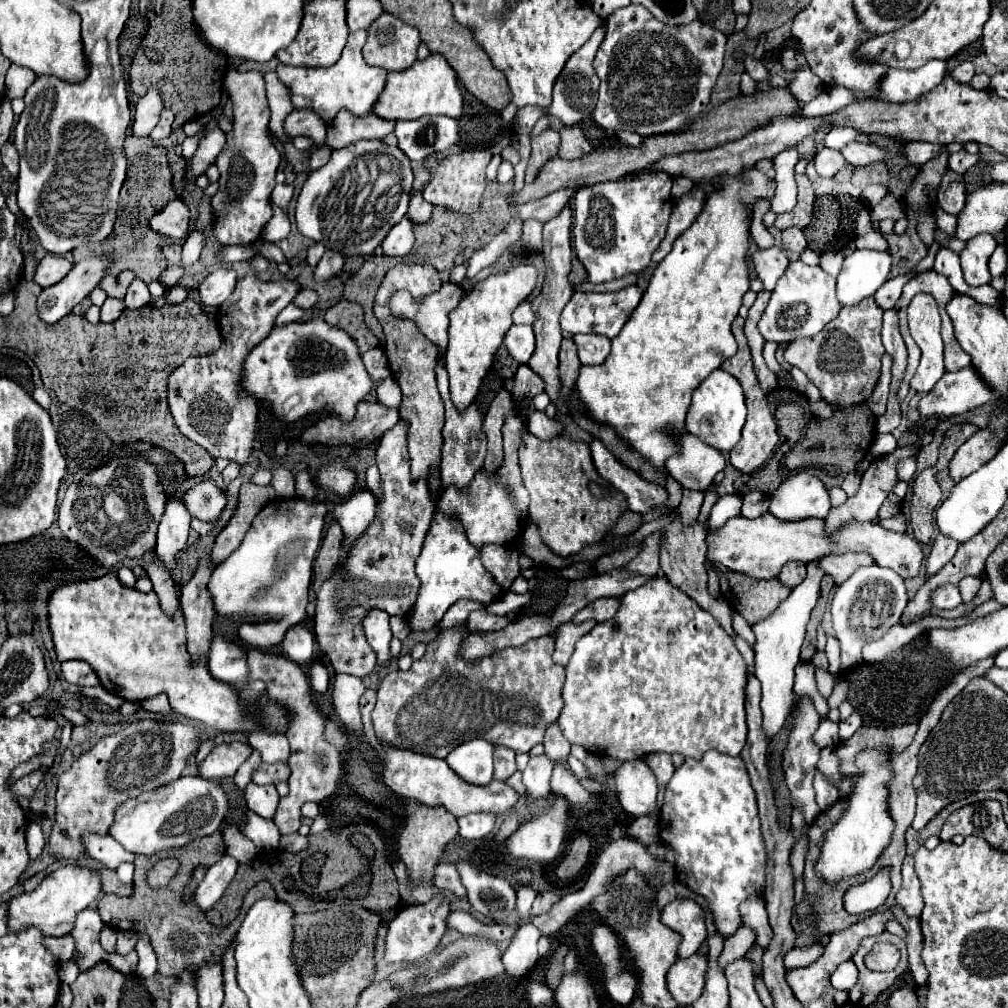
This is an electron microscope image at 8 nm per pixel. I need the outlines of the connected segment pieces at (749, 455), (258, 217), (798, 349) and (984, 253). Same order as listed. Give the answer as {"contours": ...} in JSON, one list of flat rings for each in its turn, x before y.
{"contours":[[[737,317,737,319,733,321,733,335,735,335,735,339,737,339,737,343,739,343,739,351,737,351,733,357,729,357,729,359,721,365,721,369,725,369,727,373,731,373,733,377,739,379,739,383,741,383,741,387,743,387,743,391,745,391,745,403,747,403,747,409,749,409,749,413,747,413,747,423,745,423,745,427,743,427,743,439,731,449,731,457,729,457,729,459,731,459,733,467,739,469,741,473,753,473,755,469,763,467,763,463,771,457,773,449,777,447,779,437,777,437,775,419,773,419,773,415,771,415,771,411,769,411,769,407,767,407,763,389,761,389,761,385,759,385,759,381,757,381,757,375,755,375,755,371,753,371,751,351,749,351,749,345,747,345,745,333,743,333,743,325,745,325,745,319,743,319,743,317]],[[231,69,225,77,223,91,233,103,233,131,227,133,227,145,215,161,221,177,219,191,211,199,213,233,221,245,255,245,263,235,263,227,273,217,269,197,275,187,281,155,267,135,269,105,263,75,257,71,239,73]],[[867,297,857,307,843,307,839,315,823,327,821,333,791,341,785,349,785,361,799,367,817,385,821,399,829,405,861,405,871,397,881,377,881,357,885,353,879,335,881,319,883,309,877,307,873,297]],[[977,235,965,243,959,257,963,267,963,279,967,281,967,285,979,287,991,281,987,263,995,247,997,247,997,241,993,235]]]}

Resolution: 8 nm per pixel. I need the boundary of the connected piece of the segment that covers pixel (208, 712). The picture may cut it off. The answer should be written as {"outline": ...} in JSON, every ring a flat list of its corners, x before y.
{"outline":[[107,573,97,579,83,579,83,581,73,581,73,583,59,583,49,599,47,599,47,621,49,621,49,631,53,637,55,653,59,661,69,661,69,659,79,659,85,661,93,667,97,673,101,685,127,699,127,701,143,701,147,697,167,693,171,701,171,709,201,721,205,725,215,727,217,731,231,733,231,731,267,731,267,733,287,733,289,727,289,711,285,705,277,703,275,699,267,697,263,693,255,705,255,709,245,707,245,699,241,697,241,687,217,681,207,667,207,659,199,659,199,665,189,665,189,653,185,647,185,623,183,615,167,617,161,607,159,599,155,593,141,593,137,589,127,589,121,585,117,573]]}

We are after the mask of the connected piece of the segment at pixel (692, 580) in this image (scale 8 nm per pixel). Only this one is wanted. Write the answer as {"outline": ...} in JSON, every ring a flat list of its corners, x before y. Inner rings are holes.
{"outline":[[679,517,675,519,673,525,669,525,667,529,663,529,663,547,661,547,661,573,679,589,683,589,693,601,697,601,697,605,705,611,709,611,719,623,721,627,735,637,735,629,733,629,733,609,711,597,707,591,707,569,705,569,705,553,707,553,707,545,705,545,705,537,707,531,703,527,699,527,697,523,691,527,683,527]]}

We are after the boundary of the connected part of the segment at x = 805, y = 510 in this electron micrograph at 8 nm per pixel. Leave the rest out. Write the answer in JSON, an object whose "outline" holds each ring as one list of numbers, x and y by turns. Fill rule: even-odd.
{"outline":[[797,473,779,485,769,505,769,513,783,521,797,521,805,517,825,519,829,509,831,501,827,489,815,475,809,473]]}

